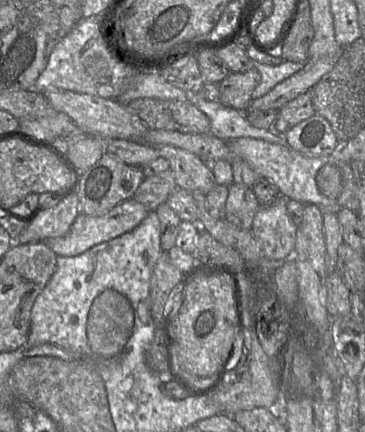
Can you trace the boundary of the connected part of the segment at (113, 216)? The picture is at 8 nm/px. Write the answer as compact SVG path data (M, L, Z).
M132 198L119 203L102 216L95 217L78 214L69 231L64 236L50 238L44 242L57 256L76 256L98 244L132 231L146 218L148 213L149 210L143 204Z

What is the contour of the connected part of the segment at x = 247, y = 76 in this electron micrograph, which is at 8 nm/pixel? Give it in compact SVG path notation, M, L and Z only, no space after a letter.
M255 67L243 73L230 73L219 83L218 101L226 107L246 111L252 100L252 92L260 80L261 75Z

